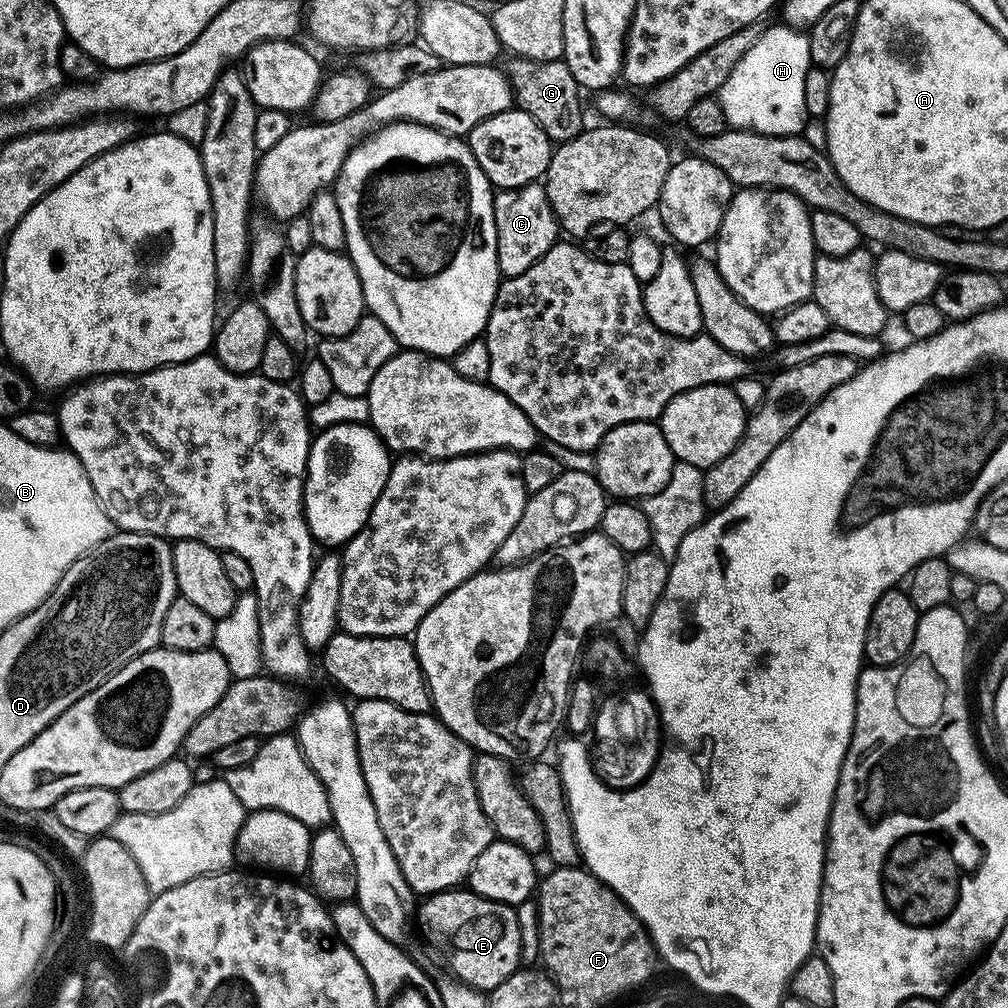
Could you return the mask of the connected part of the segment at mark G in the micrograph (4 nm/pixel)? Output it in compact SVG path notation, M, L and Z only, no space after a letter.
M509 59L506 75L512 84L512 95L515 103L526 114L530 114L542 126L549 140L563 142L572 140L585 131L584 108L580 105L582 89L576 83L574 74L559 60L525 60Z

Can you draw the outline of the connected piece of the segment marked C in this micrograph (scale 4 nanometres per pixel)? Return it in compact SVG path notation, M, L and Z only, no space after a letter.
M543 183L521 188L506 188L494 196L494 222L498 238L498 266L505 277L517 276L538 262L557 243L562 229L550 206L547 187Z

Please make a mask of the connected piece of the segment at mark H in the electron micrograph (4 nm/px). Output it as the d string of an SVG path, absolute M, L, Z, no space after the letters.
M777 22L746 50L742 62L730 70L718 99L726 114L728 128L757 132L763 136L799 136L805 130L804 99L806 74L813 67L810 42L801 29Z

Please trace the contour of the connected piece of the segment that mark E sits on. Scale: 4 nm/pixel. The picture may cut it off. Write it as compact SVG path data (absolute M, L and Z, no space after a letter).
M449 890L447 892L433 892L427 898L421 899L414 912L414 924L420 927L424 940L432 948L440 951L444 964L451 975L459 983L466 984L485 994L491 993L503 980L510 978L521 965L519 926L516 909L513 905L494 902L474 894L470 890Z

